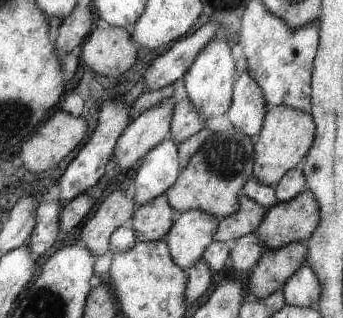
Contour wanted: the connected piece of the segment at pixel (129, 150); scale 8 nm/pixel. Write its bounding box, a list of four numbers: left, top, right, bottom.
[112,96,175,171]

